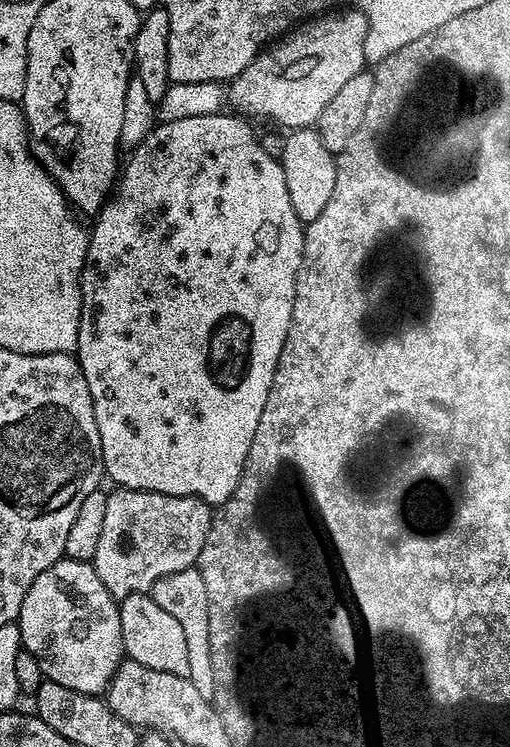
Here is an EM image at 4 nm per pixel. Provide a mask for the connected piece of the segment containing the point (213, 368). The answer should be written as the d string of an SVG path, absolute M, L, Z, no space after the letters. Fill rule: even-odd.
M236 114L224 115L157 123L156 129L137 148L131 149L129 156L132 157L125 168L123 165L114 191L104 207L95 213L93 220L96 221L90 224L86 262L80 275L82 310L74 353L86 378L86 386L90 386L94 422L98 426L98 438L102 438L105 477L121 488L196 496L209 506L227 502L244 472L250 442L254 442L254 430L258 430L258 418L262 418L278 358L290 330L290 314L296 297L296 273L304 261L305 225L298 214L294 214L290 190L286 190L286 174L280 161L270 158L270 154L262 150L257 133L252 133L247 119Z

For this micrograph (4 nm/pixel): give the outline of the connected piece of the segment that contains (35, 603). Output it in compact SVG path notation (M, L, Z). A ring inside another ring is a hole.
M65 558L50 566L50 570L42 570L42 574L34 578L34 586L30 586L22 602L18 623L23 651L40 663L47 679L70 686L70 690L78 690L82 694L99 697L107 693L108 685L120 669L120 661L125 659L120 606L106 586L102 586L102 578L98 578L96 569L89 561Z

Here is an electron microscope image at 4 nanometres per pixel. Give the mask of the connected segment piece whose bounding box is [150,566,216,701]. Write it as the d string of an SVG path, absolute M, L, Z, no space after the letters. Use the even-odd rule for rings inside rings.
M193 566L186 570L178 570L178 574L166 574L166 578L158 578L151 590L151 598L171 614L178 618L182 625L182 631L186 637L186 651L190 661L190 674L194 690L208 701L212 701L216 691L214 690L214 666L210 666L210 614L206 602L206 582L202 582L202 574L199 567Z

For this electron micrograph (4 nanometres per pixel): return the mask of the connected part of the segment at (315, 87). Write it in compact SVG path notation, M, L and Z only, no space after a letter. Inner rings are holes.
M332 10L323 18L309 19L295 30L289 31L283 38L277 39L271 46L265 47L264 51L254 58L254 62L246 66L246 70L242 70L242 74L238 74L227 85L227 103L232 103L237 108L233 108L237 113L247 114L249 117L269 116L276 123L273 125L284 130L313 127L322 114L322 109L334 99L334 94L338 94L338 89L347 80L354 78L354 74L363 72L366 68L364 51L368 23L363 12L344 11Z

